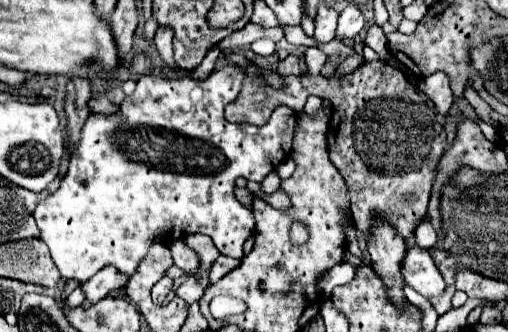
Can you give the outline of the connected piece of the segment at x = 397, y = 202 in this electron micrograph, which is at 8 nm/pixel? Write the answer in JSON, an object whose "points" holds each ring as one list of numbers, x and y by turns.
{"points":[[366,61,342,79,290,75,284,77,284,81,286,89,276,91,254,67,246,67,244,89,236,103,226,107,226,119,260,127,268,123,272,109,282,103,300,113,308,96,326,97,334,107,326,135,330,161,348,185,356,229,368,235,374,219,386,219,388,223,392,221,392,227,400,237,412,237,418,221,426,217,434,171,446,147,446,133,436,121,436,115,406,81,406,75,384,61]]}

